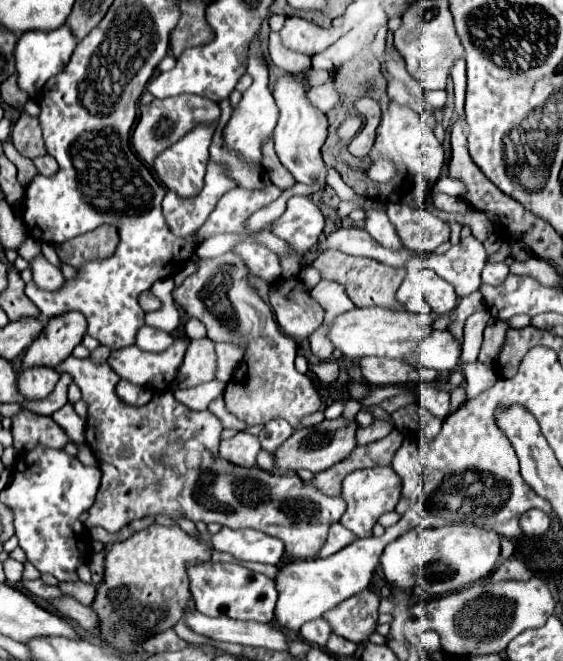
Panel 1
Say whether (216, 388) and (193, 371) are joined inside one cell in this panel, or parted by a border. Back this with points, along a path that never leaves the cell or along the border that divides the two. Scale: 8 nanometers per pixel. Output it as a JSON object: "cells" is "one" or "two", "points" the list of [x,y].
{"cells":"two","points":[[172,390],[196,387],[197,385],[201,385],[201,383],[206,383],[216,378]]}

